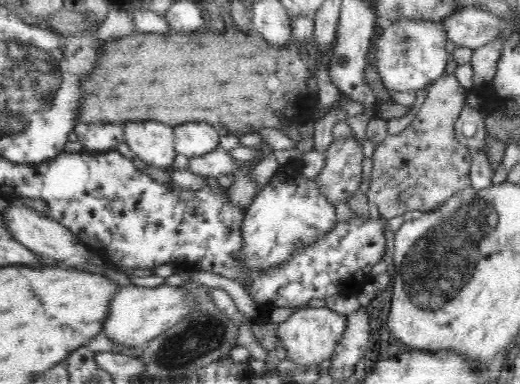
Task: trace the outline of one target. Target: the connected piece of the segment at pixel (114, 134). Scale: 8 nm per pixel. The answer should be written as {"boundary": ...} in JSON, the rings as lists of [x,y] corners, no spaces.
{"boundary":[[[78,123],[74,127],[74,133],[78,137],[82,147],[85,151],[106,152],[107,150],[114,150],[118,143],[124,142],[124,127],[118,123]]]}

